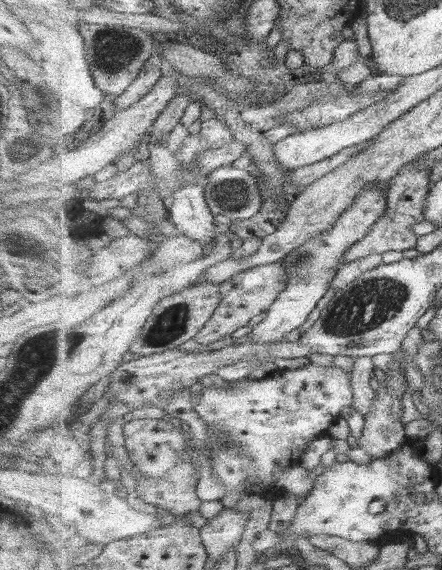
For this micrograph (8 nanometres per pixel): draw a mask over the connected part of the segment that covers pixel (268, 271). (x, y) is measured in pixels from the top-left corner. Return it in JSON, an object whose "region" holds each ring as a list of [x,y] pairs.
{"region":[[[282,261],[247,270],[242,268],[236,276],[232,276],[228,282],[220,285],[222,302],[220,302],[220,306],[218,306],[218,310],[211,317],[211,320],[194,339],[202,346],[206,346],[206,344],[212,344],[212,342],[230,337],[230,334],[234,334],[240,328],[247,327],[254,316],[270,310],[272,303],[274,300],[278,300],[284,291],[284,286],[288,283],[290,283],[290,276],[288,276],[288,270],[284,270]]]}

